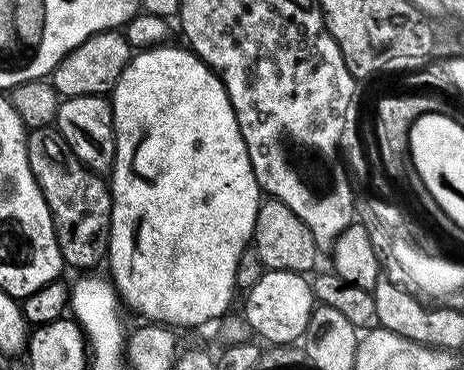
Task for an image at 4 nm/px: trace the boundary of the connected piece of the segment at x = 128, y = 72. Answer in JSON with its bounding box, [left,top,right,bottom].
[107,44,263,328]

